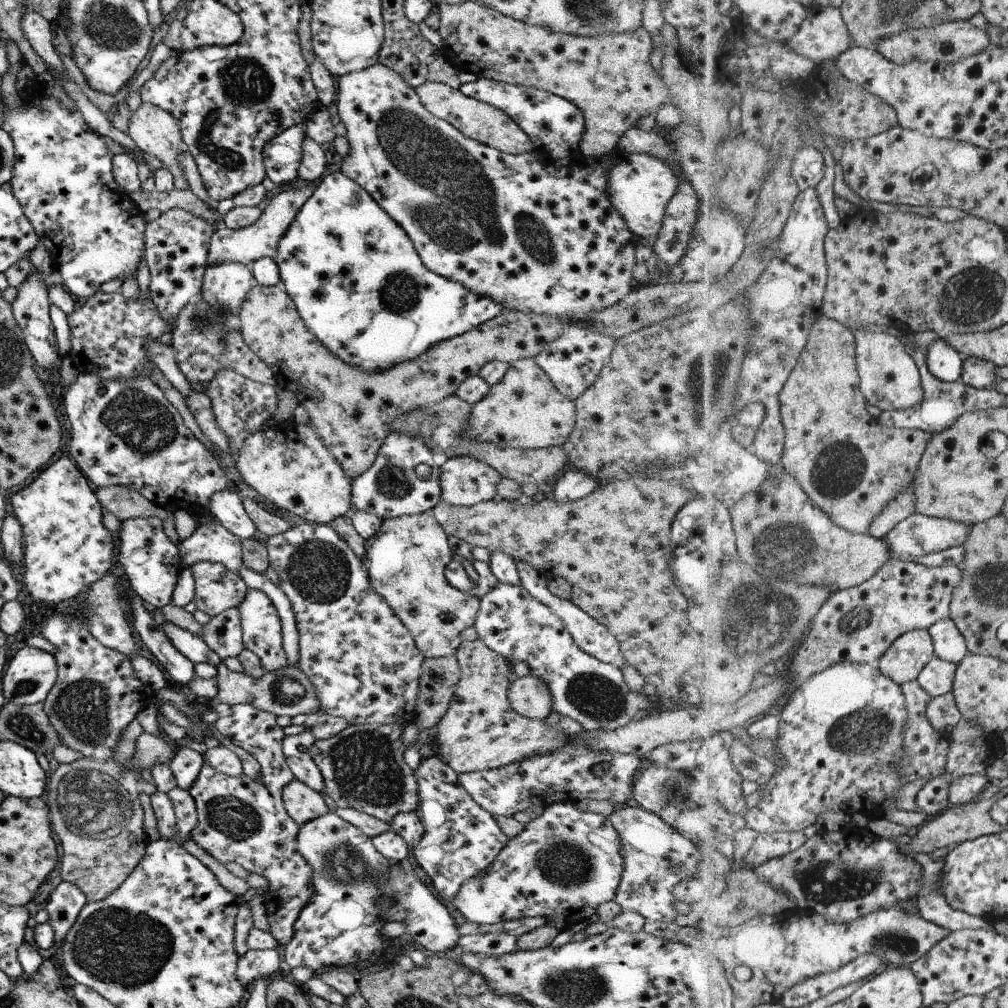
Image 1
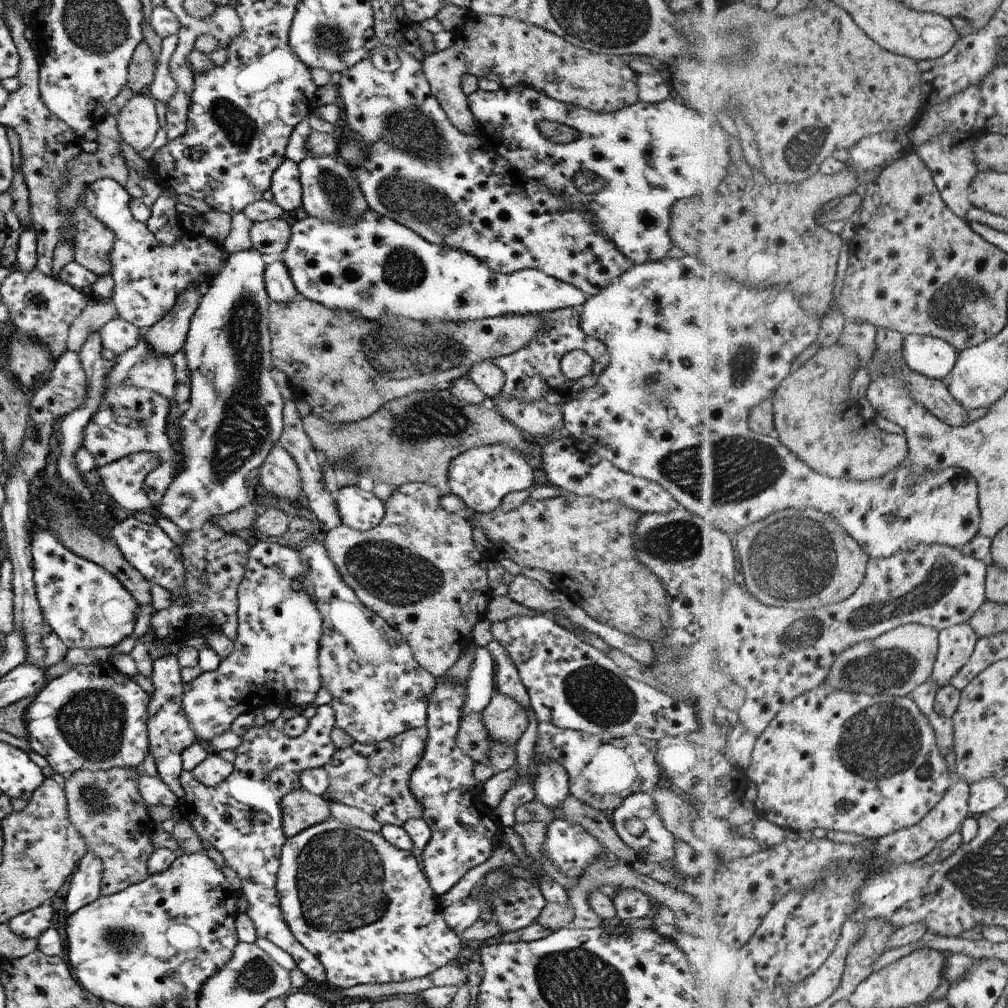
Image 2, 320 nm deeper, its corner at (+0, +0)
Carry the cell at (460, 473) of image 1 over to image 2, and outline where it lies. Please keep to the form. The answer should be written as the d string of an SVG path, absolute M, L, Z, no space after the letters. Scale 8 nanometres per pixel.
M494 444L473 447L459 453L449 461L446 477L450 492L458 496L466 508L475 513L488 513L498 508L507 493L531 490L533 469L519 451Z

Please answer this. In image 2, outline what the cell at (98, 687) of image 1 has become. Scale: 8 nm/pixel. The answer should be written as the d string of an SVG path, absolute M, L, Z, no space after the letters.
M109 661L100 663L91 663L90 665L75 665L72 666L66 673L63 673L59 678L51 680L45 688L43 688L32 703L25 709L24 723L26 728L26 739L30 750L42 756L48 764L48 773L71 774L72 772L85 769L88 771L104 771L115 767L124 769L136 770L140 768L141 761L147 755L148 738L146 735L146 720L147 720L147 703L150 696L127 675L121 674Z

